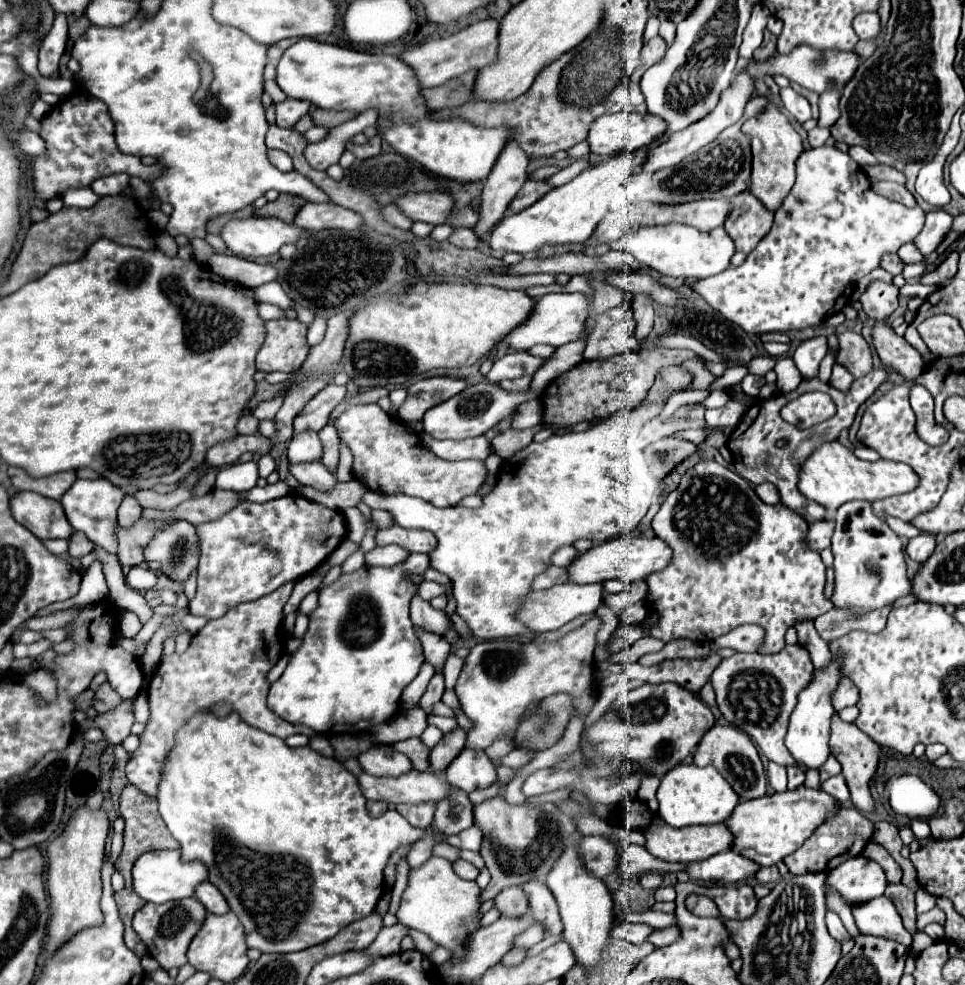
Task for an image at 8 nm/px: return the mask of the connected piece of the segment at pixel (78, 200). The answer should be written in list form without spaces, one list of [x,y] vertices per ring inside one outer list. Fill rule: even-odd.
[[[85,187],[85,189],[67,189],[65,191],[65,197],[61,195],[65,207],[83,207],[83,209],[89,209],[93,207],[99,197],[91,191],[91,187]]]

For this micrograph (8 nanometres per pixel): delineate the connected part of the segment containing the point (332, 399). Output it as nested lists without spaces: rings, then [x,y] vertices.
[[[329,383],[323,391],[319,391],[307,405],[305,409],[295,417],[295,431],[293,435],[297,433],[303,433],[303,429],[313,429],[313,431],[321,431],[325,425],[327,425],[327,417],[329,413],[335,409],[335,405],[339,405],[347,395],[347,389],[345,387],[339,387],[335,383]]]

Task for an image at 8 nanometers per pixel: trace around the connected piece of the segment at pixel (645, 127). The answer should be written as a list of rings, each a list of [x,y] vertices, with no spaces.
[[[621,111],[621,113],[611,113],[611,115],[605,115],[605,117],[599,117],[597,121],[593,121],[587,143],[589,143],[591,151],[637,151],[637,149],[649,145],[665,129],[667,129],[665,121],[651,113],[641,115],[641,113]]]

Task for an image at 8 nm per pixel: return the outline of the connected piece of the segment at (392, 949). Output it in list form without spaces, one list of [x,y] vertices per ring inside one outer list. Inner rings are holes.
[[[397,923],[393,927],[383,927],[377,935],[377,939],[367,947],[367,953],[371,955],[393,955],[393,953],[401,953],[399,949],[399,943],[401,939],[407,935],[407,927]]]

